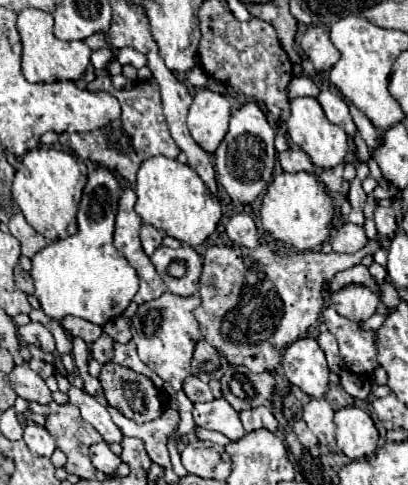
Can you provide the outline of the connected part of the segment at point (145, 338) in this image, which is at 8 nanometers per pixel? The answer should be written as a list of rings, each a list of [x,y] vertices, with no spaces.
[[[165,292],[161,298],[141,304],[139,310],[135,312],[135,316],[131,318],[133,342],[137,344],[137,352],[139,352],[141,362],[145,362],[153,372],[157,372],[167,384],[171,384],[179,392],[177,402],[179,402],[181,422],[179,422],[177,430],[173,432],[173,436],[177,436],[177,438],[185,436],[187,432],[191,432],[195,428],[195,422],[191,416],[193,404],[183,394],[181,386],[183,386],[183,380],[189,376],[195,344],[201,340],[201,332],[199,332],[195,316],[193,316],[193,308],[197,308],[199,304],[201,304],[199,294],[193,294],[189,298],[181,298],[171,292]]]

